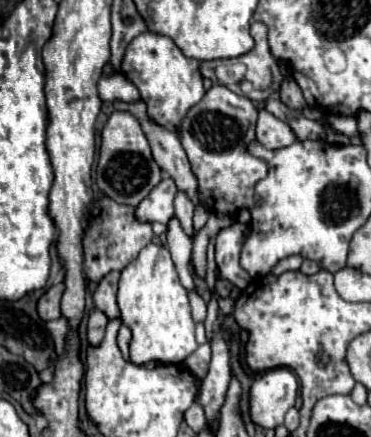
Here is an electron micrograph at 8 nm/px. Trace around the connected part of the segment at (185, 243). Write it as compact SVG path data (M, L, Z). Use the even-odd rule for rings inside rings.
M176 217L170 219L168 223L168 249L172 253L172 261L176 265L176 271L180 275L182 285L192 291L194 281L192 281L192 271L190 271L190 261L192 261L192 241L182 233L182 227Z

